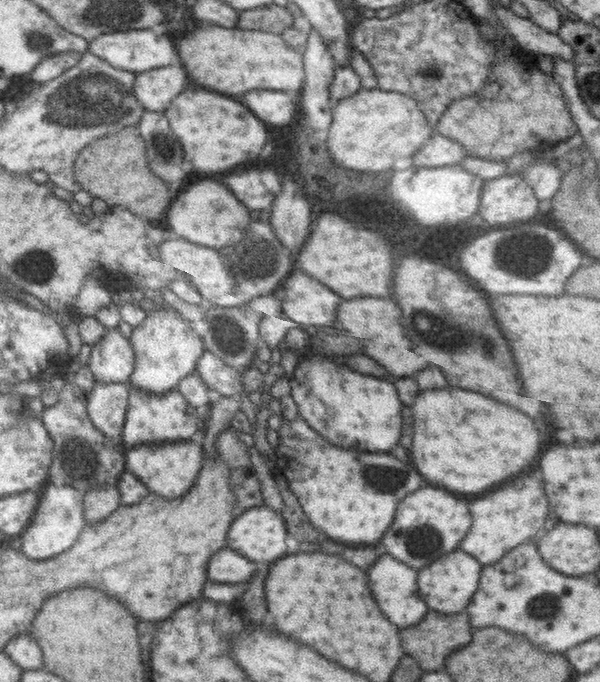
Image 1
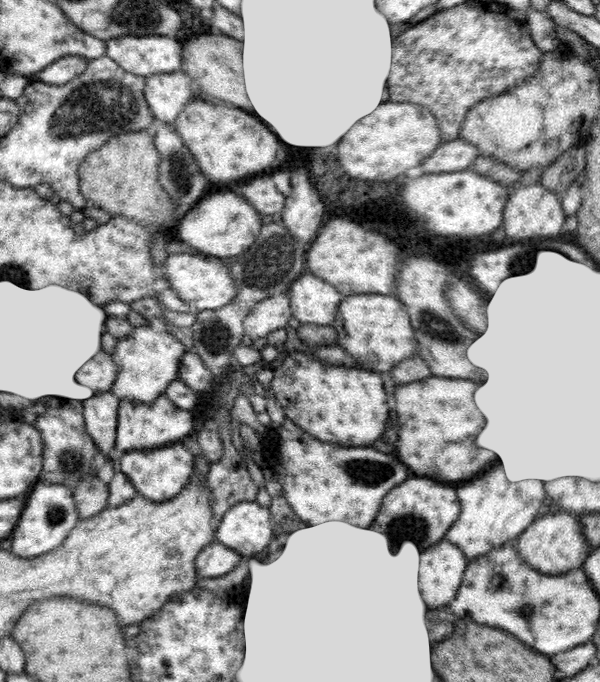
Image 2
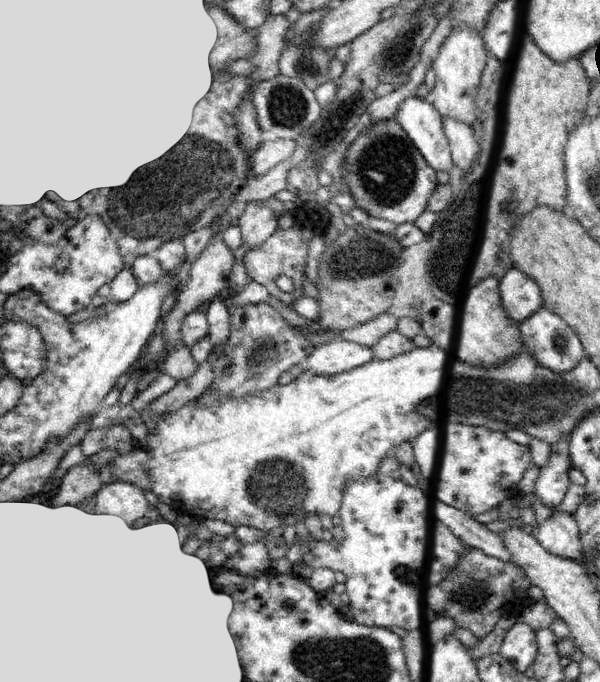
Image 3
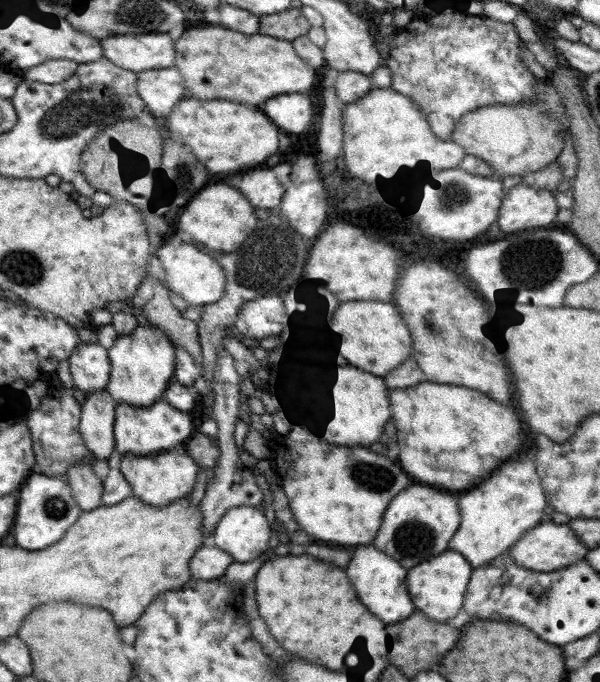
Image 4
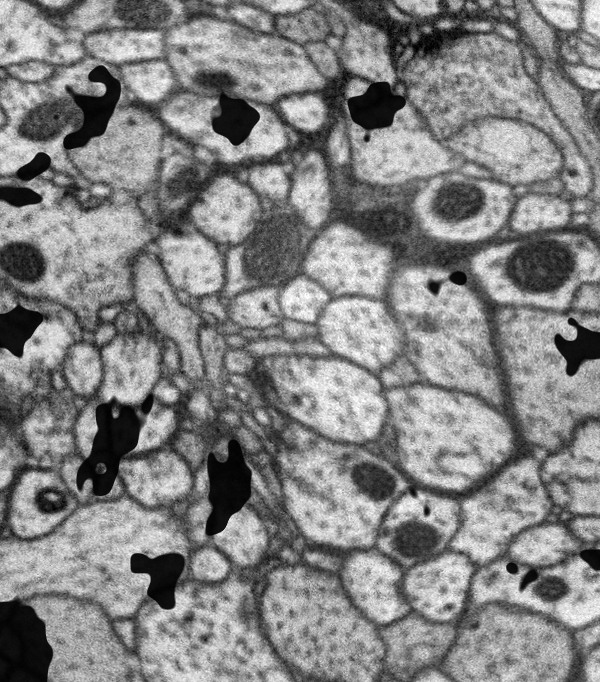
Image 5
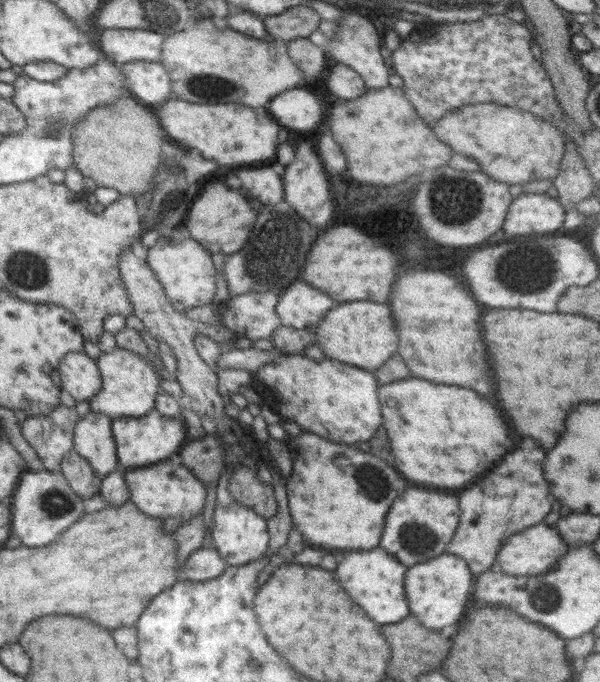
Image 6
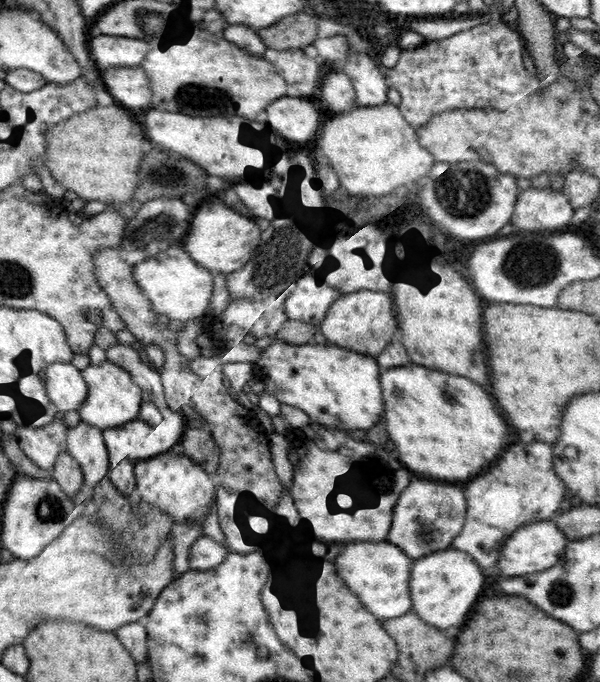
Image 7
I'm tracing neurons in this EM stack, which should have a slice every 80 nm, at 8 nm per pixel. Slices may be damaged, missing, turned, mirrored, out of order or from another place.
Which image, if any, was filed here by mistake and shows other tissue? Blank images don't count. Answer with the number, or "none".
3

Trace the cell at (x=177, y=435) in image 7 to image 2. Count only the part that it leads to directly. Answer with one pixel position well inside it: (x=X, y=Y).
(x=141, y=427)

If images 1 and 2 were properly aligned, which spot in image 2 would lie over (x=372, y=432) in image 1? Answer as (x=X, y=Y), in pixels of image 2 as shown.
(x=358, y=427)

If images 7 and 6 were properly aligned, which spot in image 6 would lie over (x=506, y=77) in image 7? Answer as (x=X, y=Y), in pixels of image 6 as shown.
(x=517, y=71)

